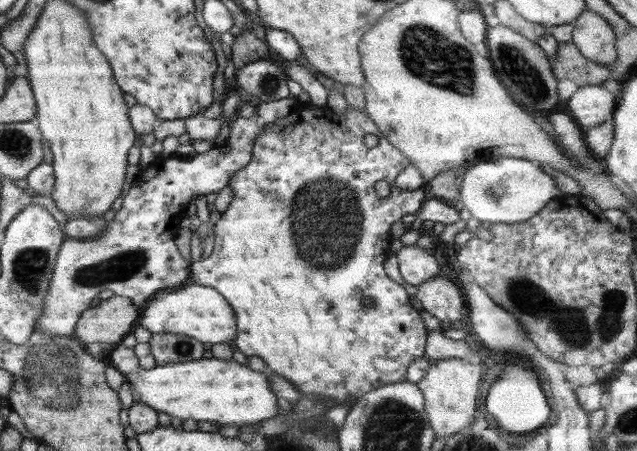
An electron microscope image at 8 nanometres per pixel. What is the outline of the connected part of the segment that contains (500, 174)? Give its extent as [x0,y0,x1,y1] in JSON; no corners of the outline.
[459,157,567,225]

